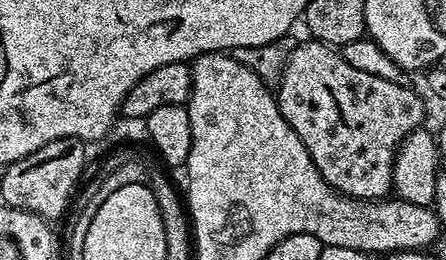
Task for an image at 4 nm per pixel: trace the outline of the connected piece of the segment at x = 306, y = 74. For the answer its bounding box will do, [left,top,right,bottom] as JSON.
[280,41,423,198]

